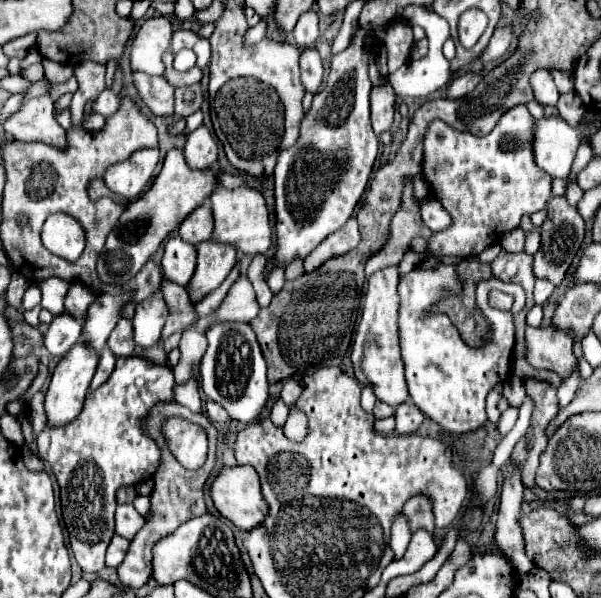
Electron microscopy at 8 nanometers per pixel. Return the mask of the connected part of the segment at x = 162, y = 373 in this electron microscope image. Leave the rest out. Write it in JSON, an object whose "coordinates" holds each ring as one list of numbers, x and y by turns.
{"coordinates":[[120,357,114,373,86,397,82,413,66,429,46,427,38,435,38,453,50,463,60,485,70,547,86,573,98,573,104,567,106,547,114,537,116,491,152,479,160,465,160,447,144,433,144,421,158,403,174,401,174,385,168,365,154,365,140,357]]}

